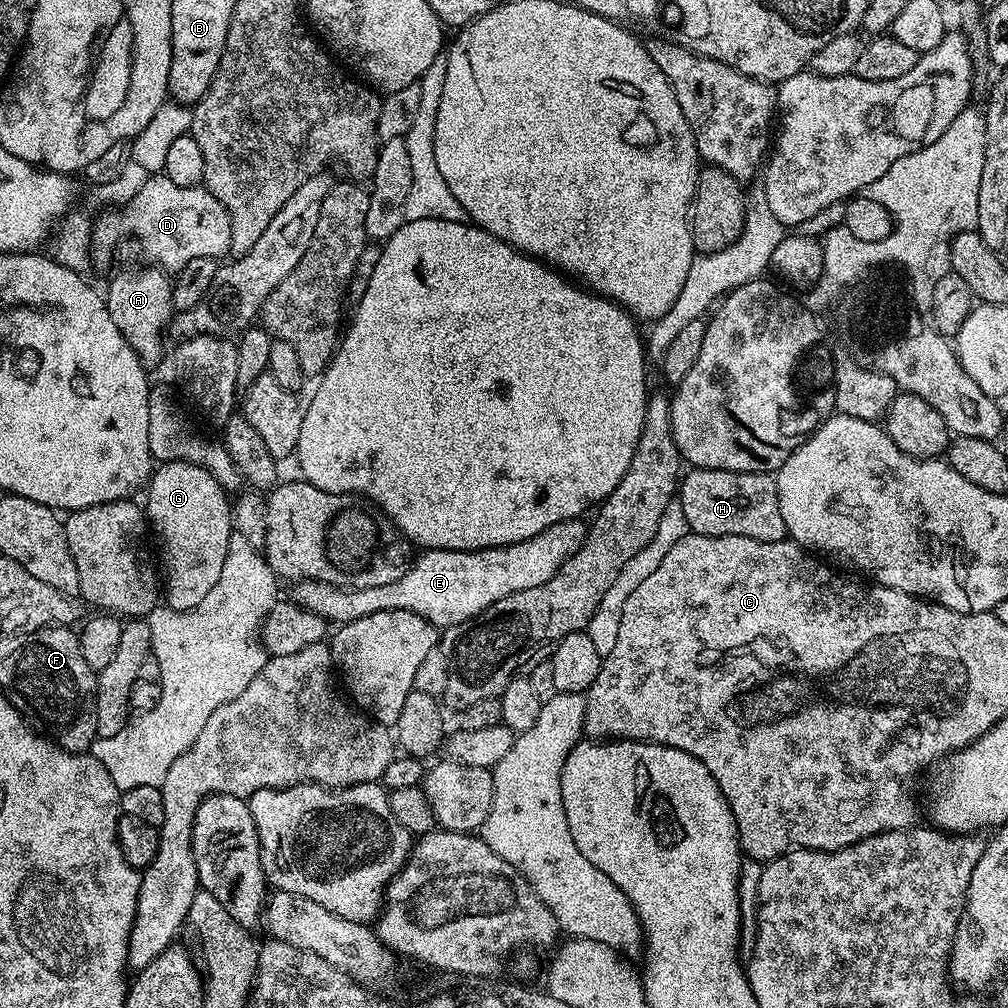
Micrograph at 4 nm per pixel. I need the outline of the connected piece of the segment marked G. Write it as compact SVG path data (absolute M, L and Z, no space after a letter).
M185 460L161 463L148 478L147 492L146 520L159 543L164 543L160 548L164 555L162 596L167 607L185 612L210 594L222 574L226 546L234 531L230 496L205 468Z

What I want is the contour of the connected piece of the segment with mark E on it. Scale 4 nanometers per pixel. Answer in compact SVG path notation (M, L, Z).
M577 518L558 522L554 526L546 526L542 534L534 534L534 538L526 538L526 542L514 542L497 548L483 548L473 552L451 552L448 548L430 548L421 551L412 561L412 566L402 574L396 582L386 582L384 586L369 588L336 588L333 584L317 580L302 580L291 585L291 603L300 608L318 614L323 620L333 625L349 624L358 618L366 618L375 612L386 610L410 610L430 623L437 629L455 629L467 620L474 620L483 614L494 602L502 602L510 594L518 594L522 590L530 590L530 586L542 586L542 582L550 582L560 567L584 545L588 536L589 525L583 524L583 519Z

